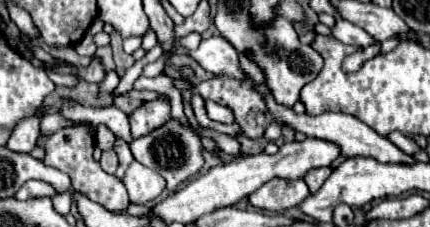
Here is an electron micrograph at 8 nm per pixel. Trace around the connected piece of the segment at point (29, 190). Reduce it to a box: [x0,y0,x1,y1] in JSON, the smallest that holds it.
[17,181,57,201]

